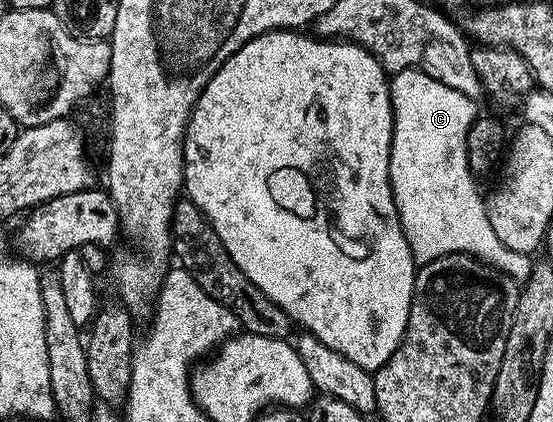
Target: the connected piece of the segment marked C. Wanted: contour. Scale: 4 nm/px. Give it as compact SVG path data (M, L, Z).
M404 69L392 74L389 94L393 108L389 182L395 207L399 211L399 223L403 227L407 247L411 247L414 262L418 266L423 266L443 255L465 253L477 261L482 261L490 269L507 274L514 282L528 282L533 276L534 258L527 253L511 251L503 245L491 227L486 198L483 195L481 198L480 191L473 186L475 175L469 170L467 163L467 135L479 116L478 102L463 95L463 91L455 91L455 87L447 87L447 83L439 83L439 79L427 75L422 69Z

